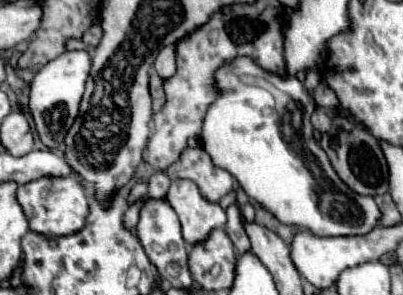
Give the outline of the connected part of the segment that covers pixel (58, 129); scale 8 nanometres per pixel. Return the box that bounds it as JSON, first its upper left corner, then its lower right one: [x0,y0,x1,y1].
[29,49,91,149]

